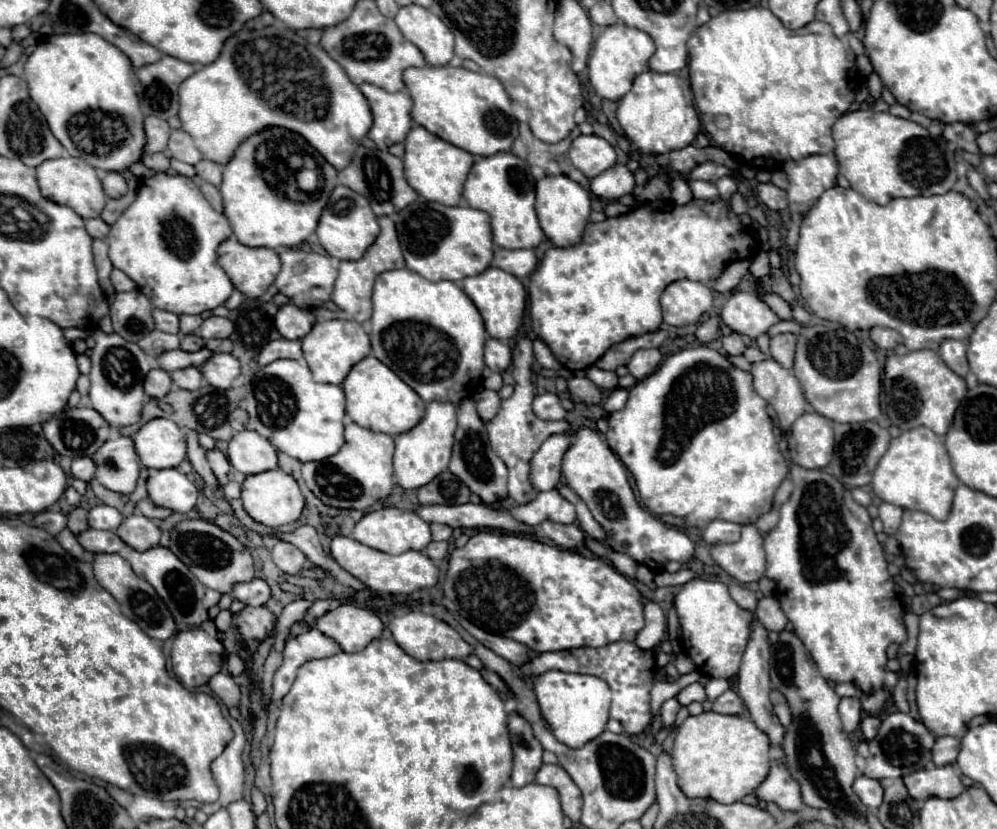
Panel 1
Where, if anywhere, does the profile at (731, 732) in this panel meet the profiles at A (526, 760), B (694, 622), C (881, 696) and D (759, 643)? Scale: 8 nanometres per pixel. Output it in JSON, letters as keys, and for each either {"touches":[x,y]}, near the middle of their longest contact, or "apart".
{"A":"apart","B":"apart","C":"apart","D":{"touches":[761,730]}}

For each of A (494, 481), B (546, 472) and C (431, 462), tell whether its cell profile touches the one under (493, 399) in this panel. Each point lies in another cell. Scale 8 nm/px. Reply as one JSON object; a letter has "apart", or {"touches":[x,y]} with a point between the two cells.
{"A":{"touches":[476,411]},"B":"apart","C":"apart"}

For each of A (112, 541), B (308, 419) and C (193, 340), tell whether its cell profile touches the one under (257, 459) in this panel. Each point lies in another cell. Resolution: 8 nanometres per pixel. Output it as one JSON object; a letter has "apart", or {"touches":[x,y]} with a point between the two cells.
{"A":"apart","B":{"touches":[263,436]},"C":"apart"}

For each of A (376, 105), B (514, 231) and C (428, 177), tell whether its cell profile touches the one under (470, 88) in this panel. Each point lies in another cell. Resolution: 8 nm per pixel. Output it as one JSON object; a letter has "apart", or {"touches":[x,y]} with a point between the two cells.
{"A":{"touches":[410,106]},"B":{"touches":[491,154]},"C":{"touches":[445,139]}}

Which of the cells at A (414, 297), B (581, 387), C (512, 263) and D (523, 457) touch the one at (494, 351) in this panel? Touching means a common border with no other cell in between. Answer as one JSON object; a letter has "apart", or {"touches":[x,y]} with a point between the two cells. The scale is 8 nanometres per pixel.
{"A":{"touches":[483,353]},"B":"apart","C":"apart","D":{"touches":[511,359]}}

